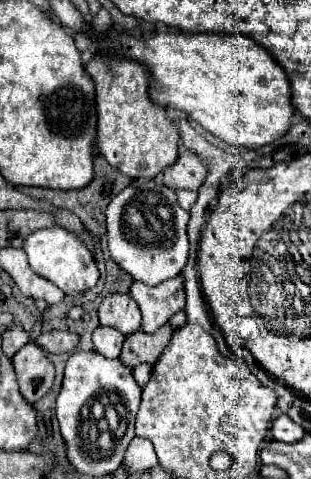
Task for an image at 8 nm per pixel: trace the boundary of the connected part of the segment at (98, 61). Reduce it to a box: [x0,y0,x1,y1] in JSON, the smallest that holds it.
[85,55,179,179]

